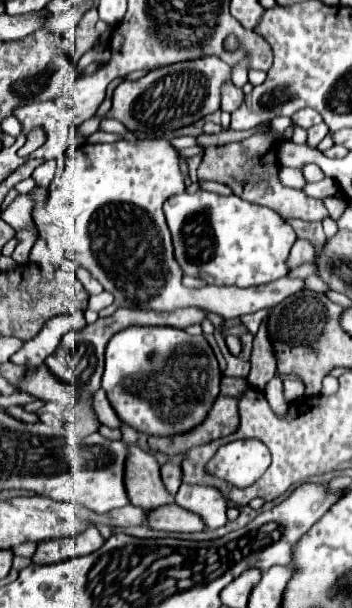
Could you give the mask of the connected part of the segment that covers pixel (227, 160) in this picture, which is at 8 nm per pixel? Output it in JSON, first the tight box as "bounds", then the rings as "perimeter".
{"bounds":[197,126,329,220],"perimeter":[[[267,126],[243,142],[205,148],[203,162],[197,170],[197,174],[199,174],[199,180],[213,180],[213,182],[221,182],[221,184],[231,186],[235,196],[239,196],[247,202],[259,204],[259,206],[267,206],[267,208],[275,210],[285,220],[287,218],[301,218],[301,220],[327,218],[329,212],[325,210],[321,200],[309,198],[309,196],[305,196],[303,190],[293,190],[293,188],[287,188],[279,182],[279,178],[277,178],[279,162],[277,162],[275,152],[277,152],[275,134]]]}

